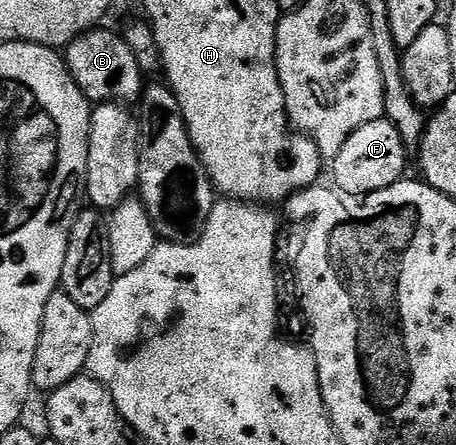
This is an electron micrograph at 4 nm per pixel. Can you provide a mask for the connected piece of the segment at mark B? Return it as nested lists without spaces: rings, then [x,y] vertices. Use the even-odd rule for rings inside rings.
[[[97,26],[88,32],[82,32],[70,39],[63,53],[65,67],[80,86],[86,97],[93,102],[126,102],[138,97],[143,90],[143,73],[135,54],[126,46],[116,32],[104,32],[104,27]]]

